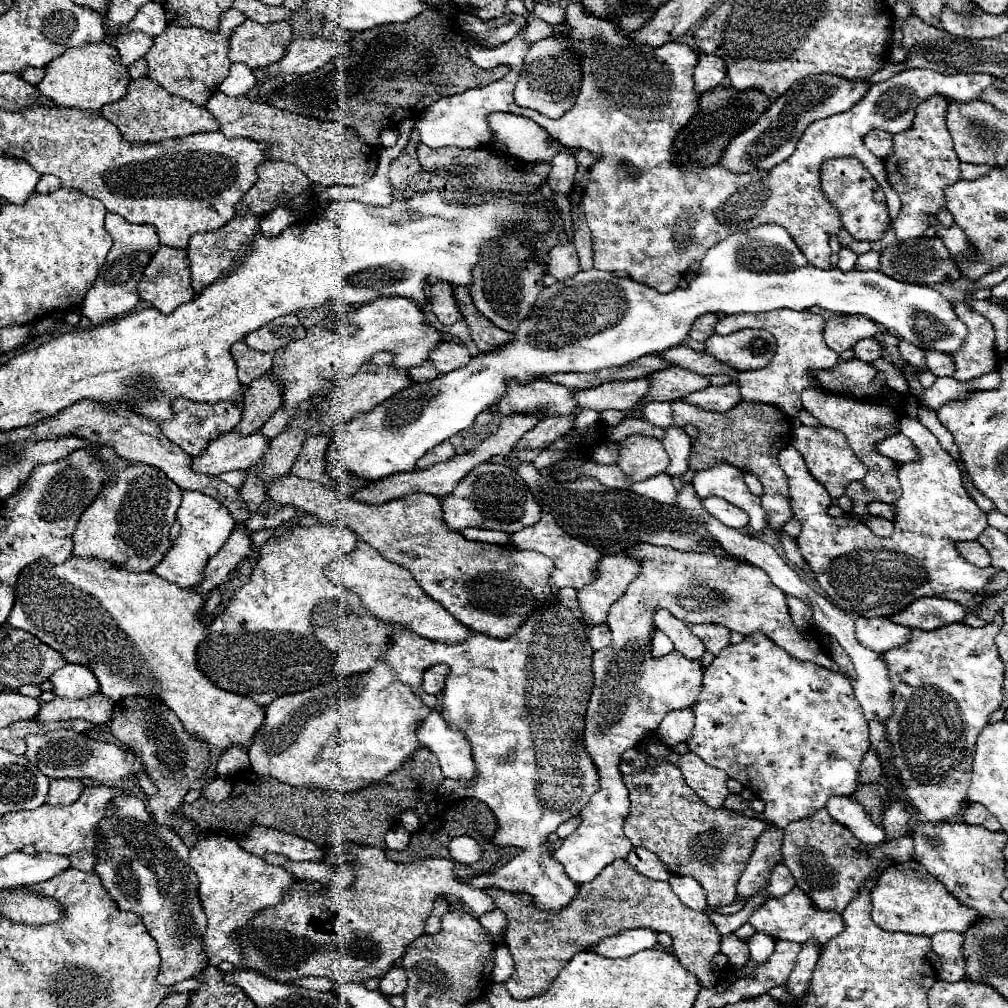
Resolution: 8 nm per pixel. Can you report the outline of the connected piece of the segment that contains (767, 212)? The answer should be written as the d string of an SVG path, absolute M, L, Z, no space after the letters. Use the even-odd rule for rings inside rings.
M576 3L568 5L566 25L566 37L582 55L582 87L574 109L560 119L546 119L514 103L514 83L518 81L520 67L528 53L528 43L524 43L522 33L518 33L518 37L506 45L494 49L476 45L470 49L470 59L476 65L486 65L488 69L502 63L508 65L510 73L506 77L460 95L440 97L418 117L416 129L424 145L432 149L448 145L460 149L488 149L492 145L488 115L504 111L532 119L560 145L584 147L594 157L600 157L592 165L590 183L582 190L582 207L592 231L594 267L602 271L626 271L634 281L660 293L676 289L676 283L690 269L690 263L700 261L716 241L738 229L752 229L764 223L782 225L814 267L832 267L828 239L842 229L842 223L836 209L824 201L820 189L822 161L830 157L860 159L882 185L890 217L896 219L902 201L888 183L884 161L864 147L866 133L872 129L902 133L912 125L914 109L930 95L940 93L948 99L972 101L996 81L992 75L942 75L930 69L906 69L888 81L874 83L866 97L852 109L812 123L786 161L770 171L758 173L762 177L752 173L750 179L750 175L734 175L722 165L676 165L672 161L672 143L676 135L698 111L698 93L692 77L692 69L698 63L696 51L674 41L662 47L632 47L630 37L624 35L614 21L592 17ZM620 161L634 165L640 175L630 177L624 173Z

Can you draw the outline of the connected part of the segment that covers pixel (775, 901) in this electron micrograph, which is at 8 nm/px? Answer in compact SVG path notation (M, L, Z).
M794 887L784 897L770 897L770 899L766 899L750 915L750 925L754 925L760 933L766 933L774 941L786 939L786 941L794 941L794 943L800 943L800 945L804 945L808 941L816 941L820 947L824 947L830 939L834 939L840 931L844 931L842 915L838 915L836 911L822 911L822 909L818 909L812 903L812 899L800 887Z

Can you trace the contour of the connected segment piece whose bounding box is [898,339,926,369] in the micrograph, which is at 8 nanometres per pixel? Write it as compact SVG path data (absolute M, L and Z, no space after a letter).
M900 339L898 349L900 349L900 355L902 355L912 367L916 367L916 369L926 369L926 365L924 365L924 351L922 351L922 349L918 349L916 345L906 343L906 341L902 341L902 339Z

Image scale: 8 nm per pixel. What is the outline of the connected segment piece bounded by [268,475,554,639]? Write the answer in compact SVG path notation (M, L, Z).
M282 475L268 487L268 497L282 505L292 505L318 519L340 523L356 531L384 559L406 567L428 597L438 601L452 617L468 629L506 639L516 633L530 611L540 601L548 601L548 575L554 563L536 551L500 551L500 545L464 539L458 531L448 529L442 519L438 497L412 493L400 501L384 505L364 505L332 491L316 481L304 481L296 475Z

